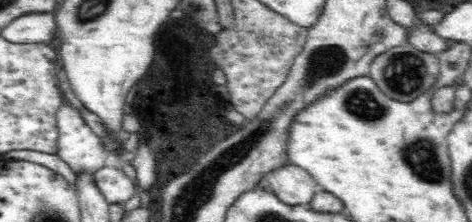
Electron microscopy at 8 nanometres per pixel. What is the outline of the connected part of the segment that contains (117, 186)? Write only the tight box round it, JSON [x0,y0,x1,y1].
[95,167,136,204]

